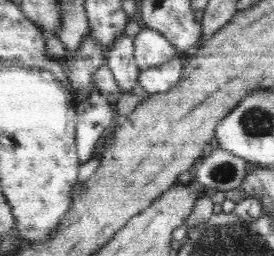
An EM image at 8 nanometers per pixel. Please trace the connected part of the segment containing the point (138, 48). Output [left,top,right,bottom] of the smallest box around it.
[133,27,181,70]

